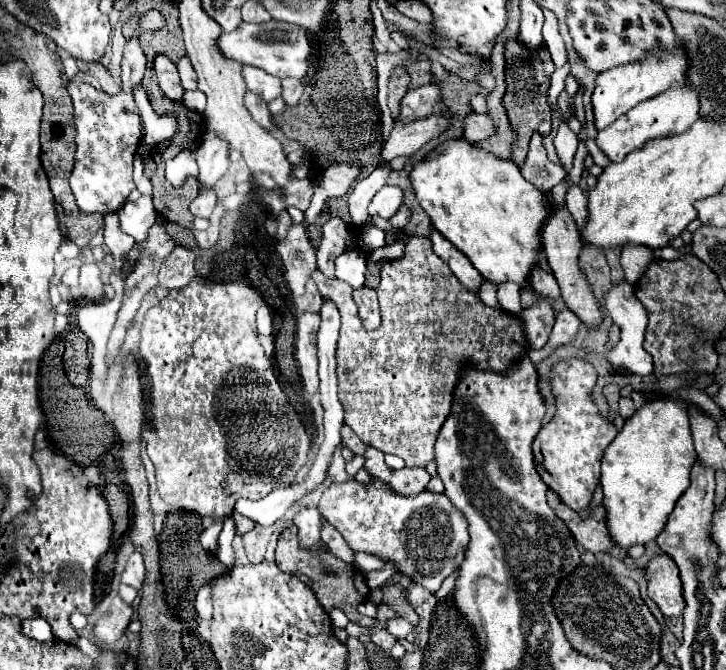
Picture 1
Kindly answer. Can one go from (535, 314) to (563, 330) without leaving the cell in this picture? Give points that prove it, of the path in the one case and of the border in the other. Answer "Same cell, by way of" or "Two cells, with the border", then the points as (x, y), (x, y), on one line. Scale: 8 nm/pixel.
Two cells, with the border (530, 349), (538, 350), (543, 348), (543, 346), (547, 345), (547, 342), (549, 341), (554, 326), (556, 316)

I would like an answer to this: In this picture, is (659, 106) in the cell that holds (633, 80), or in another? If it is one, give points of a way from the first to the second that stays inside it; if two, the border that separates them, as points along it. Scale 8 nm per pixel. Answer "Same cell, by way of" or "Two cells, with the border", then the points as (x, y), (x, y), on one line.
Two cells, with the border (627, 113), (631, 108), (636, 108), (641, 102), (650, 100), (661, 94), (661, 92), (678, 86)

